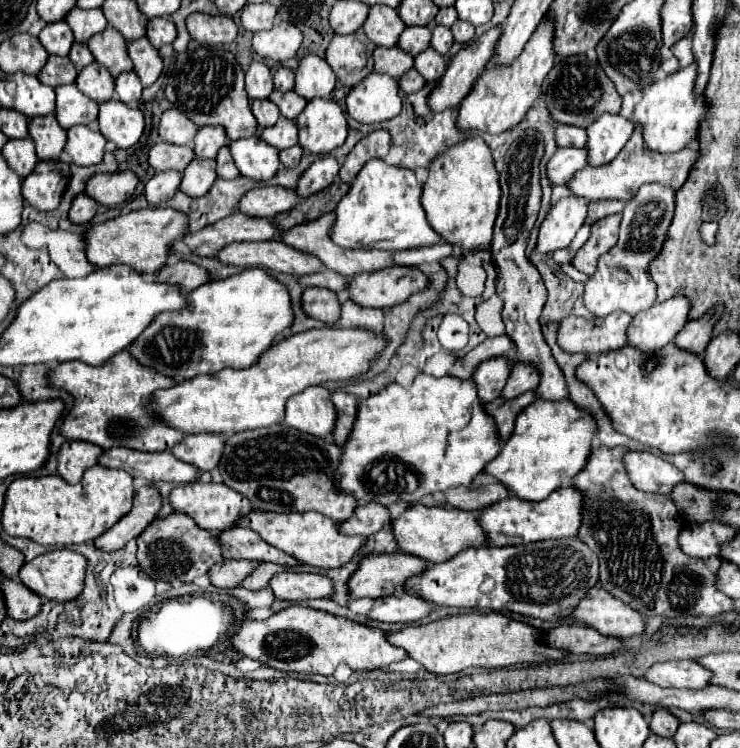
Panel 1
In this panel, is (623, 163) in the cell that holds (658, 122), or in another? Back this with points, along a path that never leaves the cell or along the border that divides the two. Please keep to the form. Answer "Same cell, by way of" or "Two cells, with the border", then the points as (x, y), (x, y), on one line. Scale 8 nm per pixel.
Two cells, with the border (638, 130), (642, 133), (642, 144), (644, 145), (646, 152), (675, 154), (677, 151), (687, 148)

